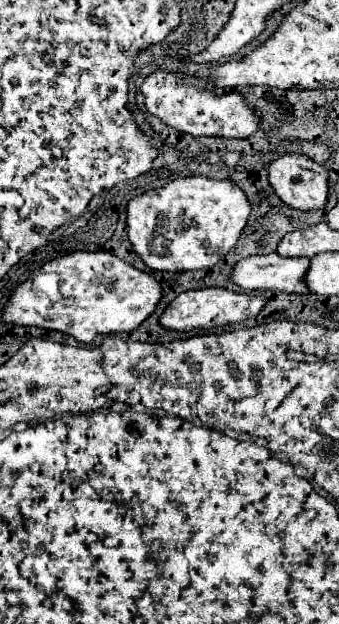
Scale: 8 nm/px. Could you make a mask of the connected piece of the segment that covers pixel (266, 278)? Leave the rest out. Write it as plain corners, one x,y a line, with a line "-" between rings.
277,252
249,256
239,260
231,270
231,280
243,290
271,290
287,294
305,294
303,276
309,268
307,258
283,258

